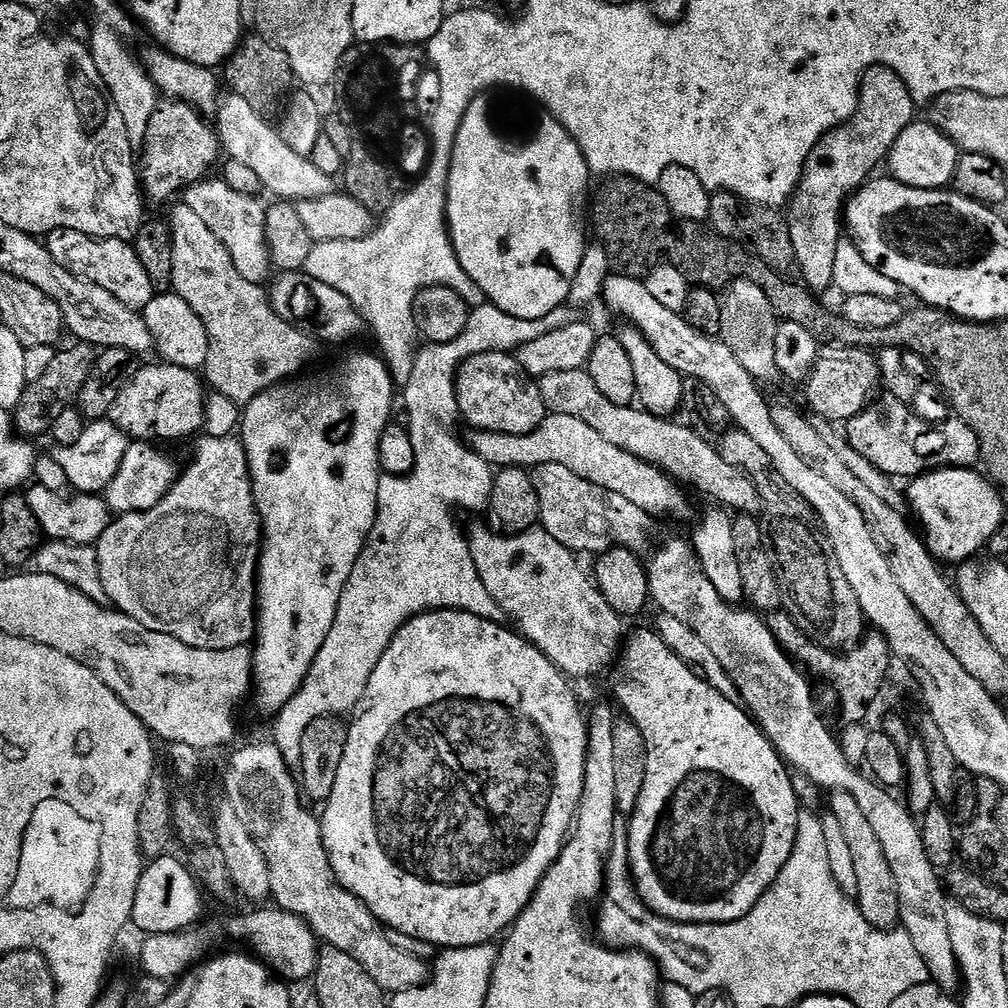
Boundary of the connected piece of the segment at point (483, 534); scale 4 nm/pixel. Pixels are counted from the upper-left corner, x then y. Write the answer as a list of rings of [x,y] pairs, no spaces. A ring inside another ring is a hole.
[[[481,524],[474,525],[472,532],[467,533],[470,554],[474,558],[474,566],[478,566],[482,586],[486,586],[490,598],[494,598],[501,613],[505,617],[509,616],[513,620],[511,623],[519,629],[524,638],[530,640],[569,679],[596,676],[606,666],[611,667],[622,648],[624,620],[606,602],[589,573],[587,576],[582,570],[578,562],[579,557],[562,546],[542,526],[520,532],[517,536],[506,536]]]

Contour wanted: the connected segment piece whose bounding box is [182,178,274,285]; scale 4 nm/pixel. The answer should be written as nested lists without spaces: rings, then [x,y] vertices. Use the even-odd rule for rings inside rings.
[[[205,178],[199,184],[185,188],[182,193],[183,203],[188,204],[190,210],[194,210],[194,214],[198,214],[198,218],[202,218],[206,226],[210,226],[210,230],[214,230],[214,238],[218,238],[218,242],[222,242],[222,246],[228,251],[234,262],[234,270],[238,270],[238,274],[242,274],[246,282],[263,285],[264,279],[274,272],[272,256],[264,237],[265,205],[260,205],[259,199],[253,196],[232,190],[223,178],[212,179]]]

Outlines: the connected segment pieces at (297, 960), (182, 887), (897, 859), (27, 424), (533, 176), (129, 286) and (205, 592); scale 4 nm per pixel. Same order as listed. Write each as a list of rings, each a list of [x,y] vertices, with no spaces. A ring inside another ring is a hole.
[[[269,906],[260,911],[230,917],[223,922],[222,930],[230,937],[249,944],[249,949],[285,981],[309,981],[316,973],[320,944],[312,928],[297,915]]]
[[[172,854],[155,857],[145,867],[142,878],[138,882],[138,894],[134,894],[134,910],[131,923],[137,924],[144,934],[161,932],[181,932],[197,923],[196,920],[204,912],[202,889],[188,871],[183,859],[175,860]]]
[[[672,540],[656,557],[652,564],[647,565],[647,574],[651,599],[656,602],[657,609],[666,614],[674,614],[674,618],[684,620],[714,650],[714,658],[722,662],[724,669],[740,691],[743,707],[754,717],[761,732],[768,741],[776,747],[776,751],[799,775],[814,781],[816,787],[829,793],[845,792],[850,794],[862,809],[863,816],[870,821],[878,842],[882,842],[882,851],[886,853],[886,862],[890,862],[890,871],[894,873],[894,882],[898,886],[898,902],[900,903],[900,924],[904,932],[910,934],[918,954],[922,954],[922,962],[926,962],[931,983],[937,984],[942,991],[955,993],[956,987],[961,987],[962,977],[960,964],[954,954],[954,946],[950,946],[950,928],[946,926],[946,888],[942,883],[941,873],[930,864],[923,846],[921,825],[917,817],[908,811],[907,803],[903,799],[895,800],[889,789],[869,778],[846,758],[840,748],[840,741],[830,729],[824,725],[820,712],[816,709],[816,700],[812,697],[812,688],[808,685],[809,677],[794,663],[791,656],[781,648],[780,643],[770,634],[767,623],[755,611],[743,612],[740,606],[725,601],[714,588],[710,578],[706,578],[704,568],[700,564],[700,557],[696,555],[695,547],[684,540]]]
[[[83,342],[73,343],[73,348],[61,347],[56,353],[54,362],[39,378],[28,381],[24,387],[22,398],[12,412],[13,425],[21,437],[36,438],[51,433],[54,418],[62,414],[62,410],[73,407],[82,394],[82,386],[86,386],[86,378],[90,378],[92,367],[96,365],[97,349]]]
[[[485,90],[475,96],[468,103],[468,109],[460,119],[456,134],[456,141],[450,144],[452,170],[449,172],[448,211],[446,213],[454,254],[462,270],[466,270],[466,274],[470,274],[473,282],[487,294],[489,304],[500,308],[514,318],[540,320],[567,301],[574,282],[574,274],[578,274],[578,266],[582,266],[582,254],[586,247],[586,240],[580,237],[580,224],[576,221],[575,208],[580,195],[587,190],[588,179],[590,179],[586,158],[580,155],[578,142],[572,140],[572,135],[565,132],[564,127],[556,122],[547,108],[537,104],[527,95],[513,94],[508,90]]]
[[[54,230],[46,237],[46,247],[56,257],[56,264],[70,270],[75,276],[84,277],[90,282],[110,290],[118,302],[128,304],[137,310],[152,301],[154,289],[135,247],[120,239],[97,240],[95,237],[82,234],[78,230]]]
[[[205,435],[203,439],[195,441],[196,453],[193,454],[188,469],[185,472],[183,469],[177,475],[176,483],[162,498],[162,502],[154,506],[154,510],[117,515],[94,547],[98,554],[98,566],[102,570],[102,586],[108,595],[107,603],[116,611],[125,612],[130,618],[134,618],[134,622],[142,622],[146,630],[154,630],[158,634],[170,634],[170,638],[186,642],[186,646],[194,646],[198,650],[230,650],[234,646],[251,645],[258,627],[258,565],[262,551],[262,525],[260,513],[256,511],[256,499],[252,493],[252,475],[248,469],[248,455],[243,443],[235,435]]]

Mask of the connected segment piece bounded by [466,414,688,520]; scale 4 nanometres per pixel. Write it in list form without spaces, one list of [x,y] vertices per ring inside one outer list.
[[[548,414],[530,434],[473,431],[471,435],[466,440],[468,447],[478,458],[484,460],[485,465],[491,465],[493,469],[535,470],[547,464],[566,466],[566,470],[574,470],[574,474],[586,478],[586,482],[602,486],[602,490],[622,494],[622,498],[634,502],[634,506],[648,513],[649,517],[677,516],[684,520],[688,516],[685,489],[677,481],[646,461],[634,458],[634,454],[618,450],[618,446],[606,442],[606,438],[598,434],[598,430],[590,430],[590,426],[586,426],[586,422],[578,418]]]

